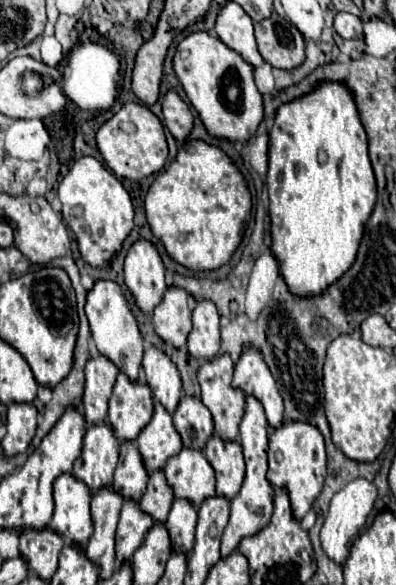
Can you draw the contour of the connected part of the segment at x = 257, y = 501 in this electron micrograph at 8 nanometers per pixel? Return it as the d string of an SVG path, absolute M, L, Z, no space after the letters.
M248 395L246 397L246 411L244 411L244 417L240 421L240 445L244 447L244 461L246 461L246 479L242 483L242 489L238 491L238 495L230 501L230 521L224 529L224 535L222 535L222 557L224 555L230 555L240 539L248 537L248 535L254 535L256 531L260 531L262 527L268 525L270 517L272 517L272 507L274 507L274 489L266 477L266 455L268 455L268 421L266 421L266 415L264 415L264 407L262 403Z

